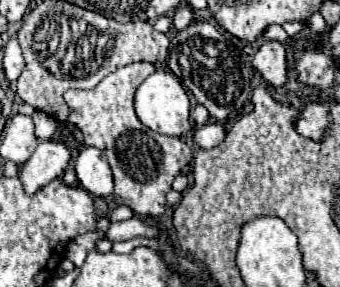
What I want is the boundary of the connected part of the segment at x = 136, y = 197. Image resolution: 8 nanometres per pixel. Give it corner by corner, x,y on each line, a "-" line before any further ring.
132,63
104,77
90,91
68,89
64,101
72,107
68,121
82,131
86,145
96,147
106,155
112,167
114,203
128,205
138,215
160,217
166,211
166,193
172,189
172,181
180,175
182,167
192,161
192,149
180,137
160,135
144,127
134,113
134,93
154,71
156,65
152,63

